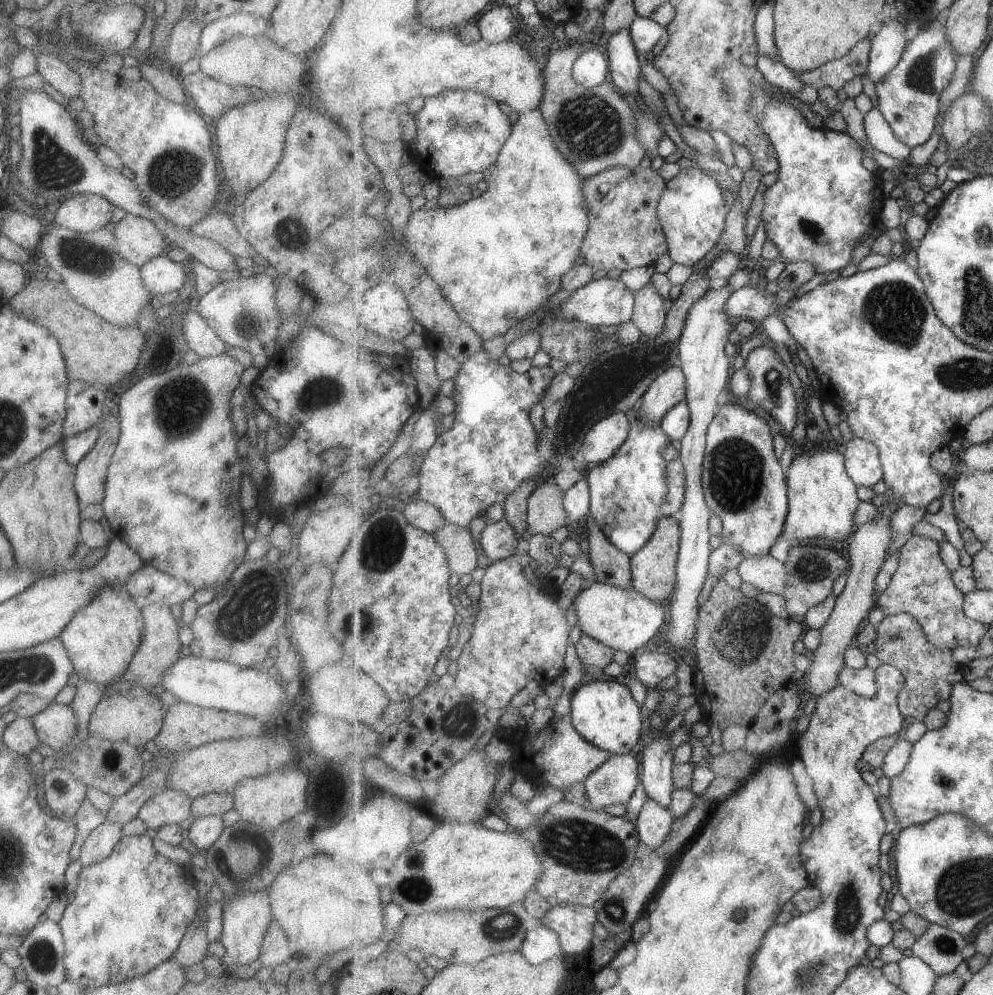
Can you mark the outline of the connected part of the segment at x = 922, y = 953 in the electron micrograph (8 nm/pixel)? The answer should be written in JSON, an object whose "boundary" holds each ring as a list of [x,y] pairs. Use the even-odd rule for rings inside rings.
{"boundary":[[[931,923],[927,932],[912,946],[913,954],[933,967],[938,977],[955,973],[966,960],[971,946],[965,935],[953,929]]]}

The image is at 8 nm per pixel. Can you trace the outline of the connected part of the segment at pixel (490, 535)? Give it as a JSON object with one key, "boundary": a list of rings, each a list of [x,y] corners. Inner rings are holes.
{"boundary":[[[503,518],[499,522],[486,525],[480,534],[479,549],[482,549],[489,559],[500,561],[516,552],[515,548],[519,539],[513,524],[509,524],[509,520]]]}

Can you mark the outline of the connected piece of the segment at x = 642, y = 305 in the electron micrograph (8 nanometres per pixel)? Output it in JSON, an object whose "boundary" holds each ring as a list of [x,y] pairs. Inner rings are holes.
{"boundary":[[[647,282],[635,293],[635,308],[632,321],[639,326],[639,330],[651,339],[663,334],[667,322],[668,310],[666,303],[657,294],[651,282]]]}

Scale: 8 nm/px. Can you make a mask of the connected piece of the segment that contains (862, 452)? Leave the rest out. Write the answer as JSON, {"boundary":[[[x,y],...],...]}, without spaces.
{"boundary":[[[853,437],[846,444],[847,472],[855,484],[871,488],[879,480],[884,480],[883,460],[878,446],[873,442],[859,437]]]}

